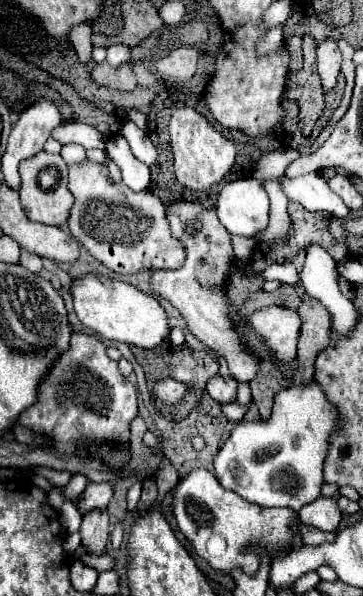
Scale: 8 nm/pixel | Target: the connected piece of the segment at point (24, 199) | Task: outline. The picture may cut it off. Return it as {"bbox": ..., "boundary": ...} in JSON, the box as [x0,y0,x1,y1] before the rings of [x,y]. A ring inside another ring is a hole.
{"bbox":[19,151,73,225],"boundary":[[[41,151],[39,155],[33,155],[31,159],[23,161],[21,167],[19,167],[19,173],[21,173],[19,197],[21,197],[21,205],[23,205],[23,211],[25,211],[27,219],[31,219],[35,223],[45,223],[45,225],[63,225],[69,217],[69,207],[73,203],[73,195],[67,191],[67,165],[61,159],[61,155]],[[47,167],[55,167],[59,171],[59,177],[57,177],[57,183],[53,187],[43,189],[39,185],[39,175]]]}

